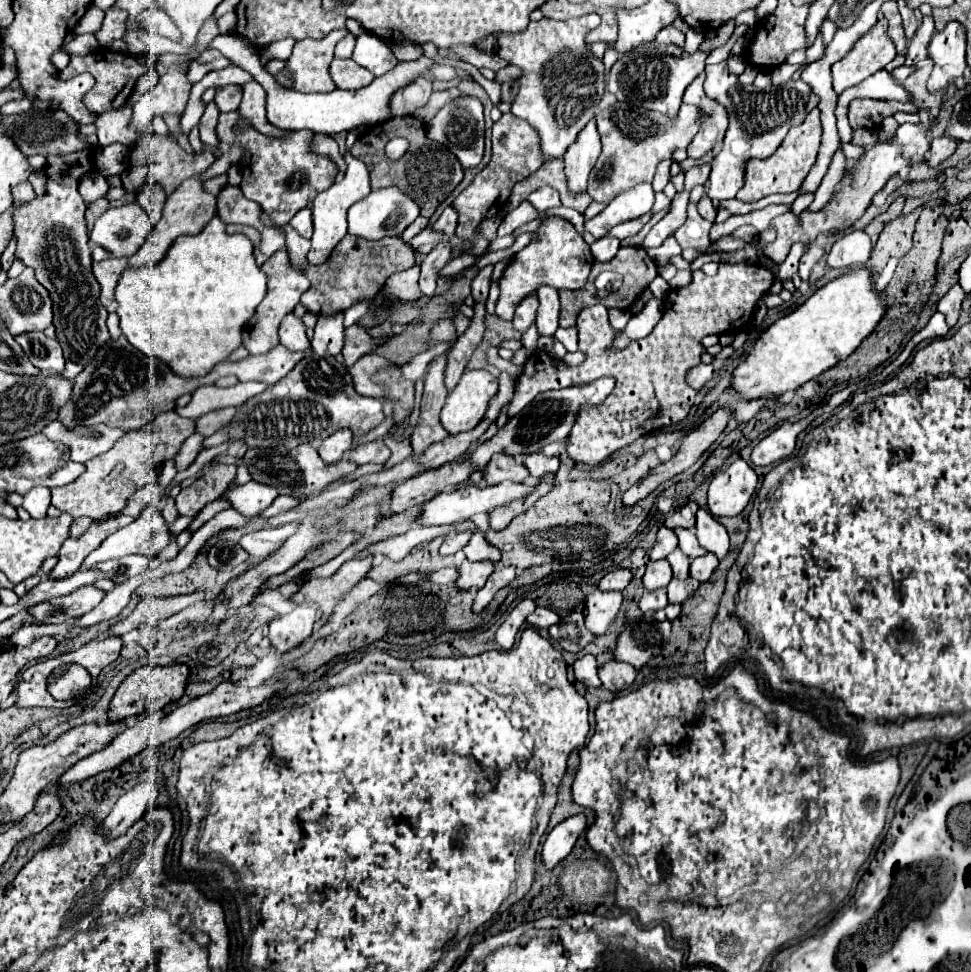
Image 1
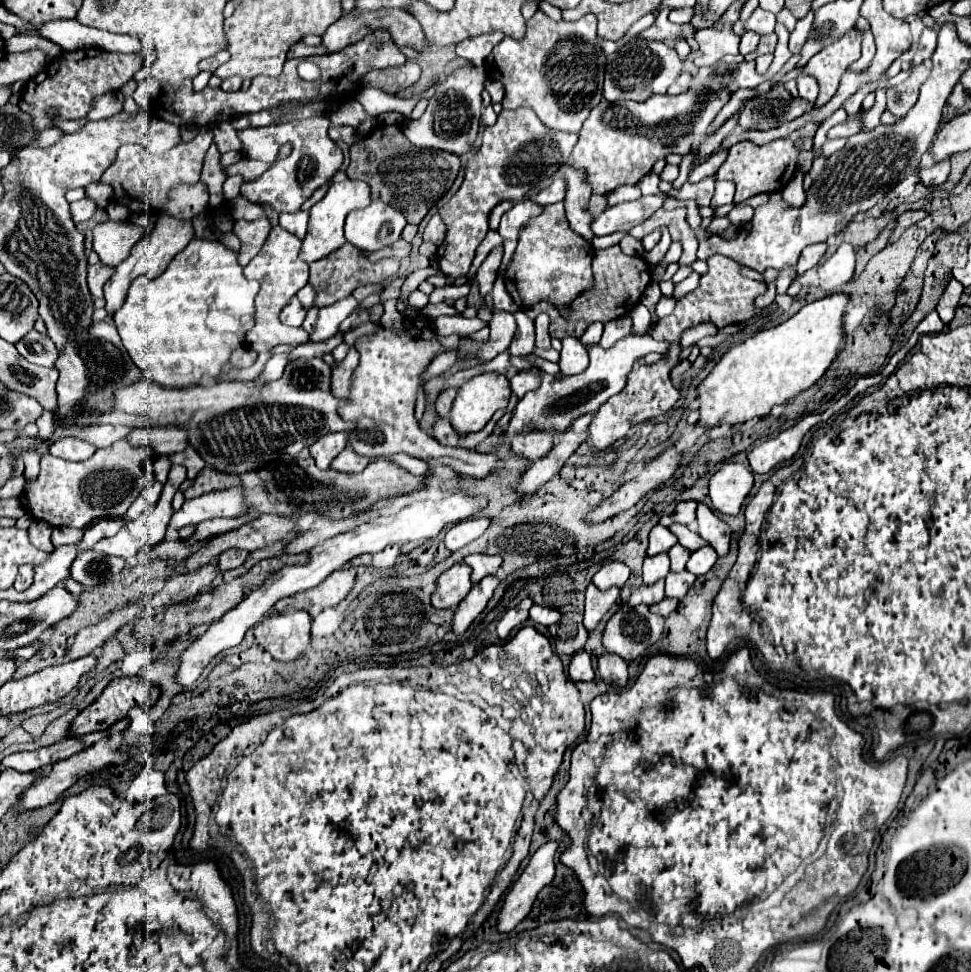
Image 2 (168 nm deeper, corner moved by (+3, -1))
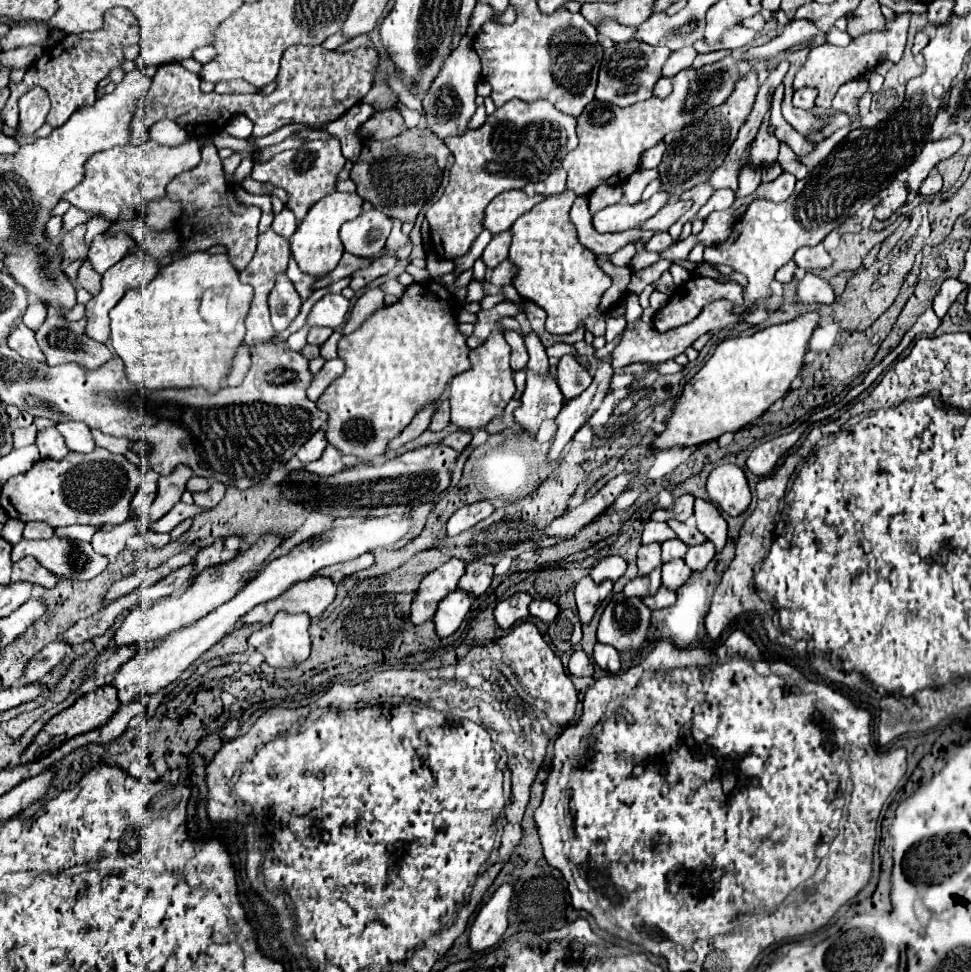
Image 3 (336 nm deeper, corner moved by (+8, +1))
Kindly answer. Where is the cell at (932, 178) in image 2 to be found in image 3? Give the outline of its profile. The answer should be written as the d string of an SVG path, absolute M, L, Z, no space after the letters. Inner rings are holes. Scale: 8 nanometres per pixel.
M932 171L928 179L924 179L922 187L920 187L920 195L936 195L942 189L942 177L938 175L938 171Z

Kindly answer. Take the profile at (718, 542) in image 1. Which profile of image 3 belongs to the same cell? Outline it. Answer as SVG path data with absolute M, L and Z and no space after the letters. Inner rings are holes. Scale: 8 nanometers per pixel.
M696 499L694 517L698 521L698 529L714 543L716 551L720 553L720 549L724 547L726 537L728 537L728 525L726 525L724 517L720 515L718 507L712 501Z

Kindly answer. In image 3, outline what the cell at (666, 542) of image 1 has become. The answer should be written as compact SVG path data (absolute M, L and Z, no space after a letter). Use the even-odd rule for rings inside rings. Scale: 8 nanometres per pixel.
M648 521L642 533L642 543L664 543L666 539L674 539L676 533L666 525L666 523L656 523L656 521Z

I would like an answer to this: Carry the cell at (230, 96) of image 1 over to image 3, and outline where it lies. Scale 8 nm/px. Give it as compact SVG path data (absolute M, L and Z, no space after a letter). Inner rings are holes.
M224 81L224 83L216 83L216 93L256 93L258 89L246 81Z

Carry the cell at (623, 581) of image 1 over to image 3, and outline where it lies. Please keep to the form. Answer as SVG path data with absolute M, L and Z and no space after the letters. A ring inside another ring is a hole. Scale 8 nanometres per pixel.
M604 557L590 573L590 577L594 579L594 583L602 583L604 579L610 579L610 581L618 581L624 571L626 571L626 561L622 557Z

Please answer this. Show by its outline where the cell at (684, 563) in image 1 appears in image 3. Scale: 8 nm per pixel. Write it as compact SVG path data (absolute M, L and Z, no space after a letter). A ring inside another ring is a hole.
M672 539L672 541L664 541L662 543L662 563L668 563L676 557L684 557L686 555L686 545L680 539Z

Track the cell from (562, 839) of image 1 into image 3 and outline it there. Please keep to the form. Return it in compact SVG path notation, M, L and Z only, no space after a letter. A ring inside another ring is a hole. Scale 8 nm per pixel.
M502 885L492 895L492 899L478 911L468 937L468 945L472 951L484 951L500 941L500 937L508 927L510 899L512 899L512 885Z

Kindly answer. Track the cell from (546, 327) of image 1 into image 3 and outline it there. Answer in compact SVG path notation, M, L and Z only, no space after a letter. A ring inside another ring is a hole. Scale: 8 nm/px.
M530 333L526 335L526 349L528 349L528 365L526 365L526 375L528 375L528 381L526 381L526 391L522 395L522 405L514 411L514 417L516 417L516 423L524 425L524 431L530 433L530 435L536 435L538 427L542 425L544 419L554 419L562 405L564 405L564 397L556 385L556 379L550 375L550 363L548 363L548 355L546 355L546 347L540 343L540 337L536 333Z

